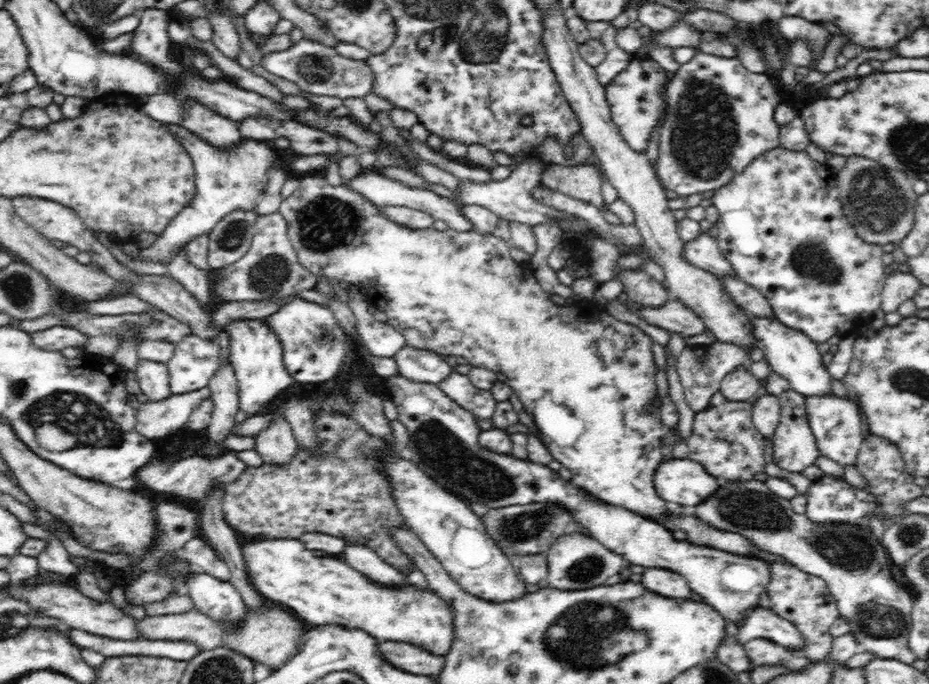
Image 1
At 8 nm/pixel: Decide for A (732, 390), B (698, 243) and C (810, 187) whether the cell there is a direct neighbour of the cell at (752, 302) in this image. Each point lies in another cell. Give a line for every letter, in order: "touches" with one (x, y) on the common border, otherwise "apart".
A: apart
B: touches (728, 274)
C: touches (759, 293)

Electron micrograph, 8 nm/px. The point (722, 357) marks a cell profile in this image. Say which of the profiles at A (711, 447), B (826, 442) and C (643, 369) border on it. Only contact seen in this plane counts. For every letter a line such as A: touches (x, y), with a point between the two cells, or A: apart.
A: touches (708, 403)
B: apart
C: apart

